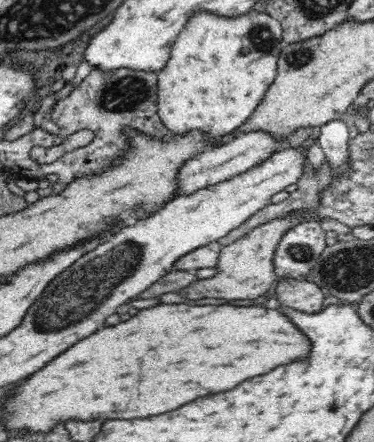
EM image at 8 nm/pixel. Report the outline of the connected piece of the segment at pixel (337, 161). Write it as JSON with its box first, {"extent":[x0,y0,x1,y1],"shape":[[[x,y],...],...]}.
{"extent":[316,117,351,176],"shape":[[[346,117],[334,119],[334,121],[328,121],[328,123],[325,123],[320,127],[320,134],[316,142],[321,145],[325,159],[331,167],[332,176],[344,175],[344,172],[342,171],[344,171],[344,169],[348,169],[348,143],[351,139],[348,132],[350,130],[349,120]]]}

